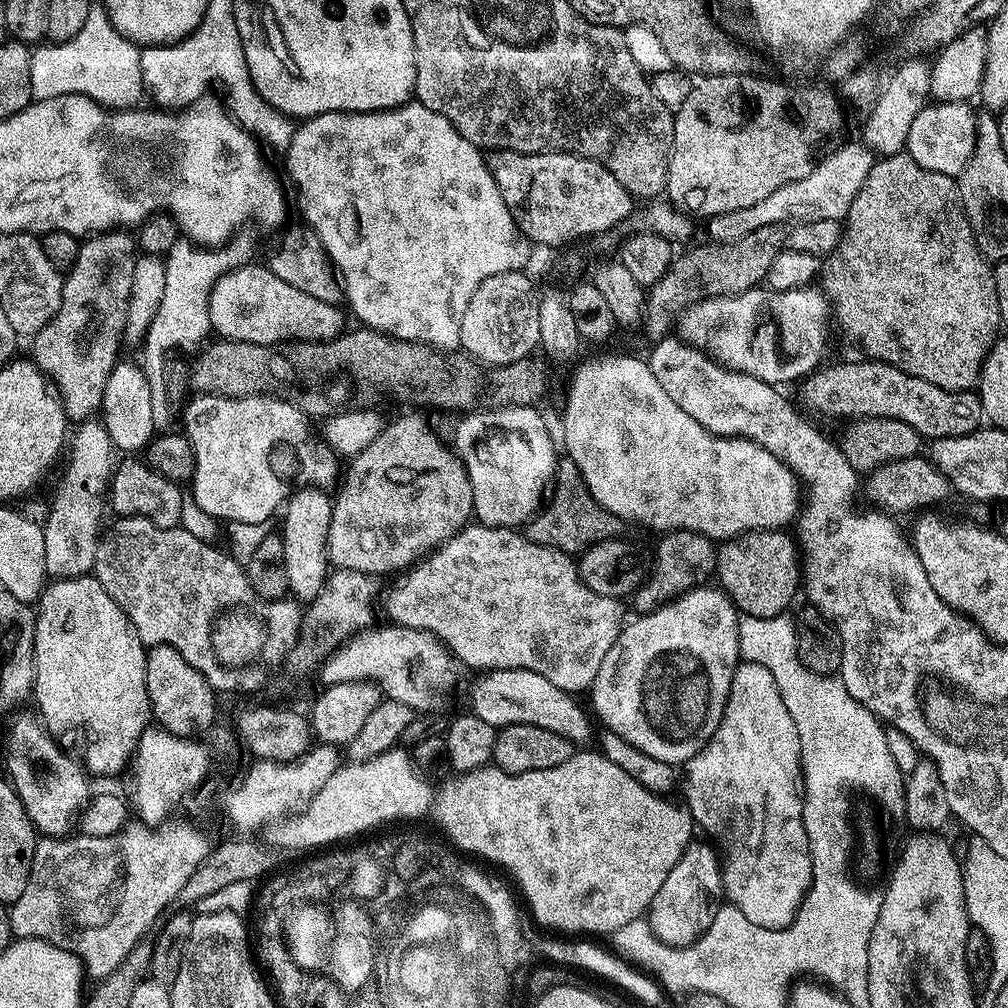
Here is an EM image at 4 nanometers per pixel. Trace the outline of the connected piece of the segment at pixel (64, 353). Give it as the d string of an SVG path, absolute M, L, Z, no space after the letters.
M102 231L81 243L80 253L64 276L56 317L30 340L32 363L54 385L72 422L89 419L101 407L104 387L120 356L120 335L128 320L132 271L138 252L137 241L124 232L127 231Z

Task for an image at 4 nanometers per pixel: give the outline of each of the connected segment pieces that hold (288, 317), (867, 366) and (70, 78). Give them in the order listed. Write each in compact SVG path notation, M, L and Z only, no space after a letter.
M244 262L228 269L216 279L208 298L212 332L217 337L255 344L272 344L282 334L297 336L300 342L331 342L342 332L336 307L290 286L290 282L282 282L263 263Z
M860 358L857 364L830 364L808 373L799 385L805 406L820 416L841 416L844 422L863 420L865 416L898 418L898 422L914 426L921 437L932 440L975 432L984 420L975 391L951 392L871 358Z
M103 11L89 12L82 30L74 38L63 42L45 43L45 48L35 49L30 58L30 86L38 100L54 100L62 96L78 96L103 104L109 110L133 107L145 93L144 79L140 69L141 49L132 40L127 40L108 20Z

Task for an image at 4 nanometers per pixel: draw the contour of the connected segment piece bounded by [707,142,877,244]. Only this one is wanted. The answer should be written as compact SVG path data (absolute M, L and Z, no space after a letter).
M863 143L844 144L836 148L824 161L813 163L811 170L802 178L790 182L786 186L778 186L772 194L766 194L762 202L754 202L754 206L746 206L742 210L730 210L730 214L718 214L707 221L708 232L713 241L729 244L754 230L762 230L762 226L771 224L801 224L815 220L841 221L850 208L850 202L862 190L862 182L870 174L876 164L877 157L871 148Z

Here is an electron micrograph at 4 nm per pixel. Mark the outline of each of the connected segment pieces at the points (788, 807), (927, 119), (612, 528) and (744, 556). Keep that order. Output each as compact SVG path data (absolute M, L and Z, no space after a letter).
M744 660L733 670L724 713L712 737L693 751L684 770L682 788L684 784L686 807L692 813L695 827L713 836L708 838L714 841L722 857L727 903L742 910L754 926L786 927L796 917L812 884L812 858L808 855L804 825L804 772L800 768L798 730L766 666Z
M935 101L926 104L915 116L907 134L905 149L907 155L924 170L946 174L956 178L966 166L975 145L975 113L963 101Z
M567 458L556 460L556 475L547 504L541 507L526 525L526 535L534 542L547 544L548 547L556 548L559 552L580 554L599 540L611 540L621 535L622 521L596 503L596 499L588 492L588 487L584 485L584 480L572 460Z
M761 530L759 532L743 532L730 540L723 541L714 552L714 573L718 579L719 587L731 597L739 607L749 616L774 616L792 600L792 595L798 592L798 581L802 572L798 567L798 560L792 557L794 552L793 541L782 530Z

